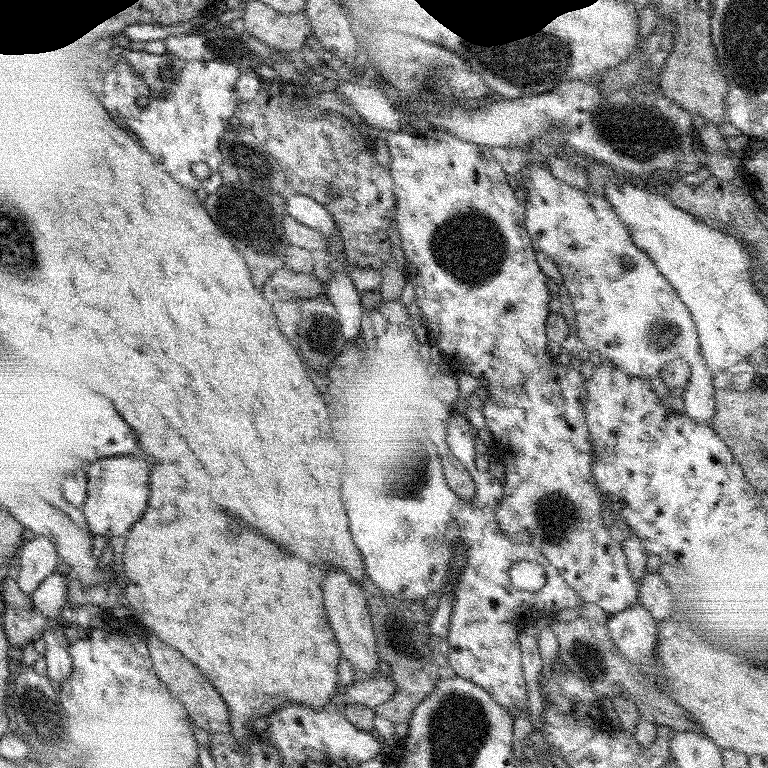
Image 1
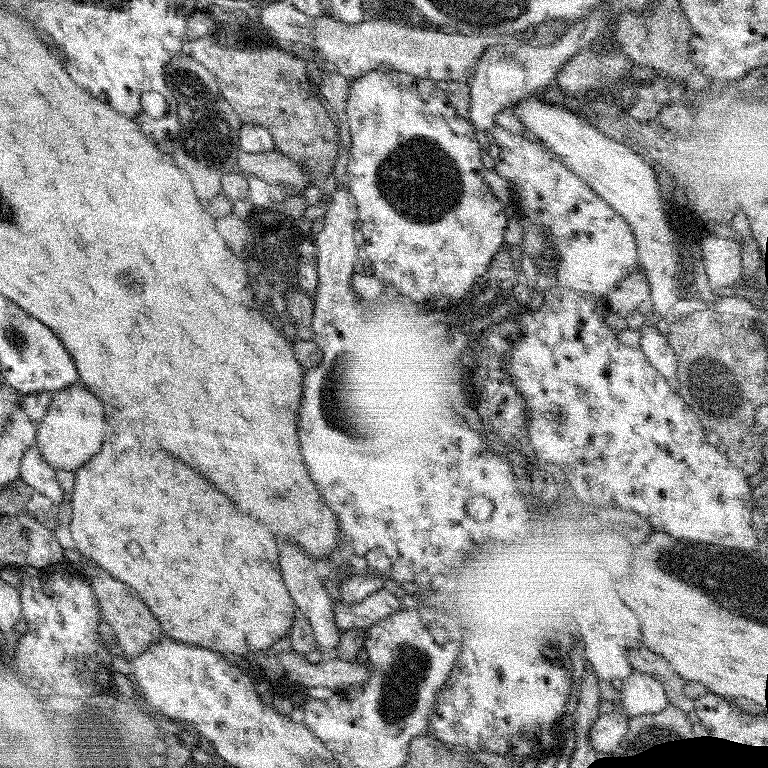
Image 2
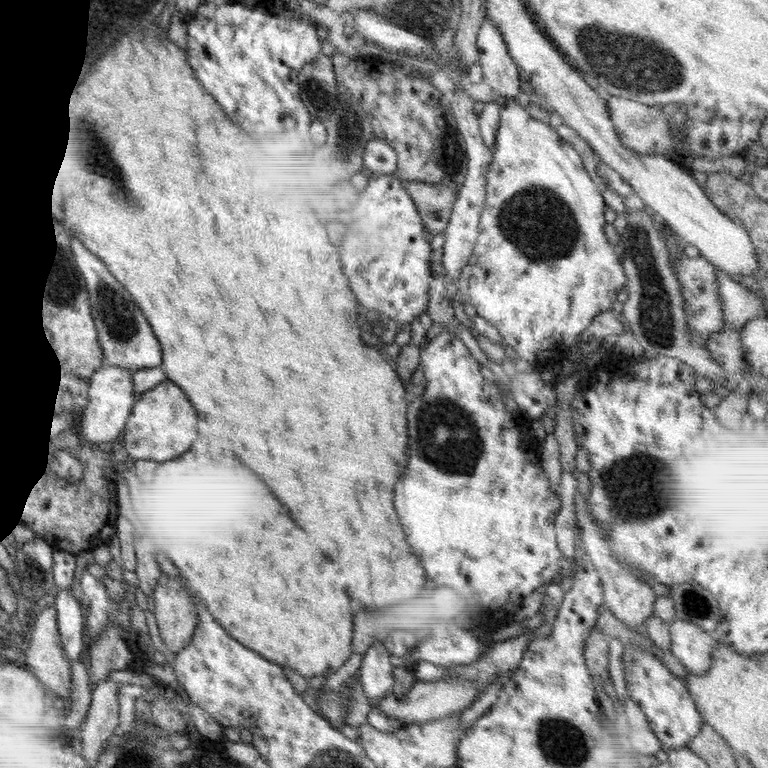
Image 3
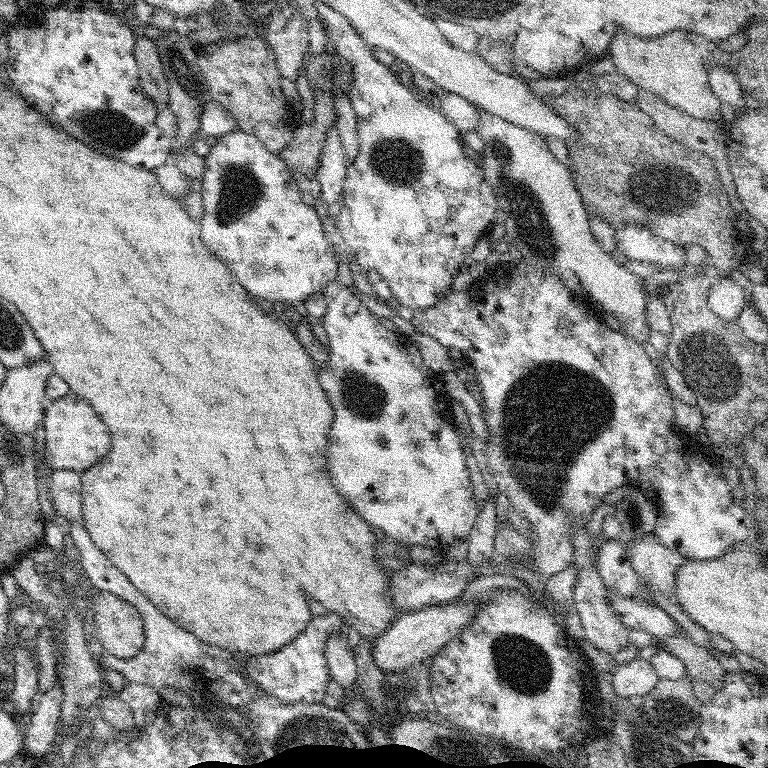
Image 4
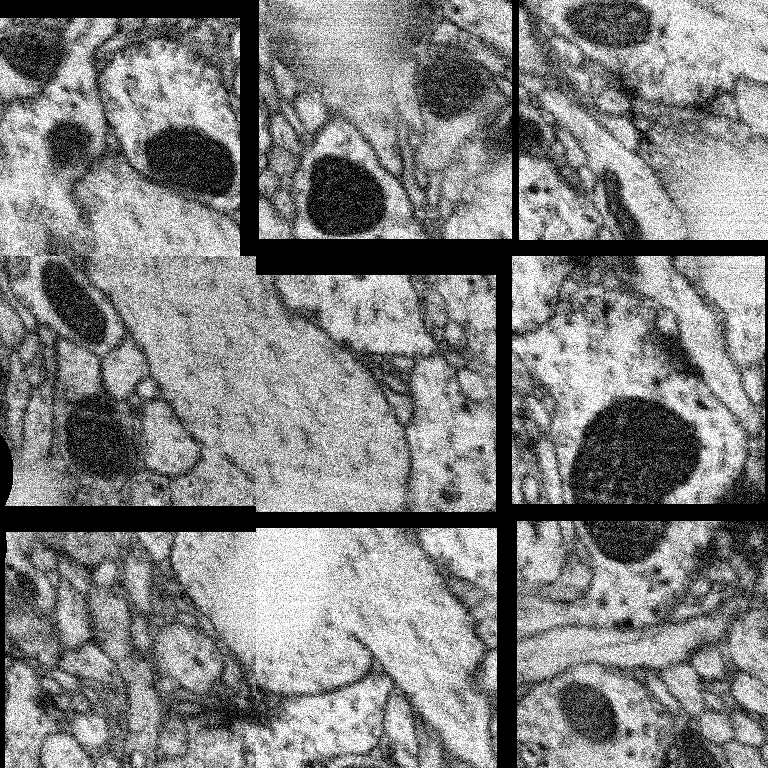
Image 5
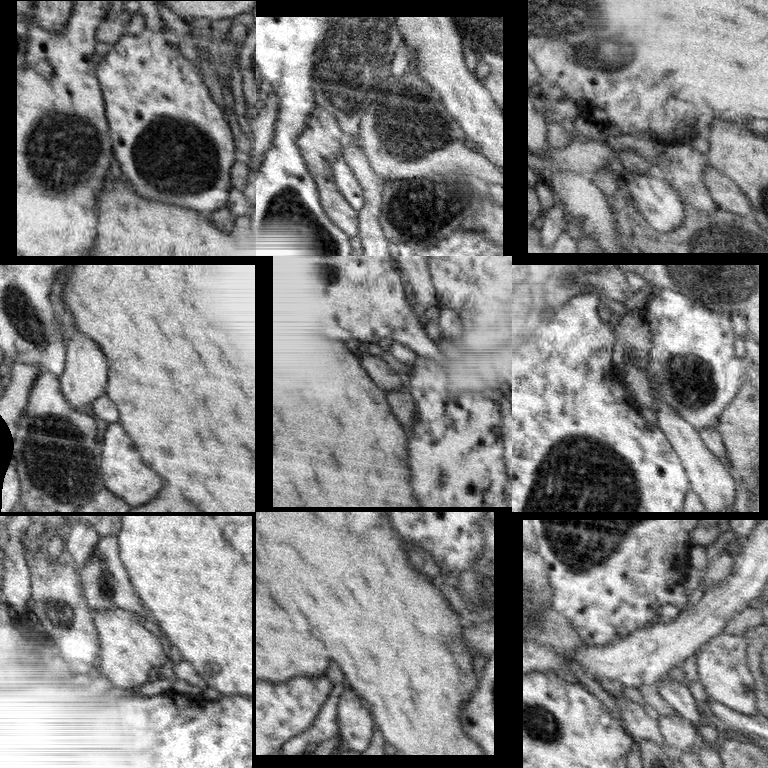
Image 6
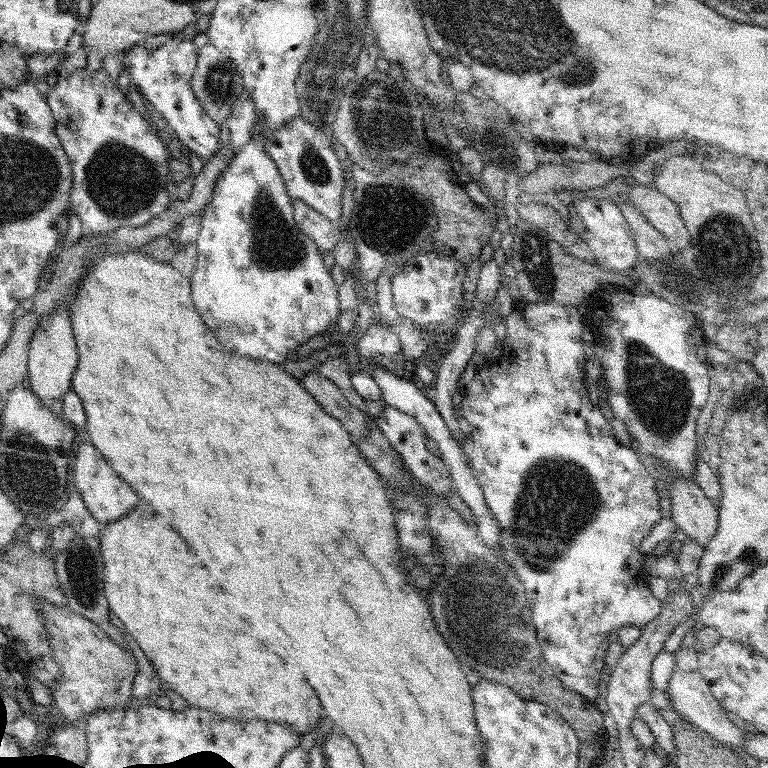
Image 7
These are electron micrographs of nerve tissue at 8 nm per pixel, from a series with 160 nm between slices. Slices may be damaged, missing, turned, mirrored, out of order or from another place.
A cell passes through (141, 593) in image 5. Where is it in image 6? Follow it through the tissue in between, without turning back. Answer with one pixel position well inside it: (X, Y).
(83, 538)

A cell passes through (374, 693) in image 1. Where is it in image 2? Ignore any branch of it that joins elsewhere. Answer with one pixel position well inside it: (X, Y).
(382, 604)

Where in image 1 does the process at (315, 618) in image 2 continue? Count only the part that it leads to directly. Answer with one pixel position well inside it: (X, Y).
(347, 604)

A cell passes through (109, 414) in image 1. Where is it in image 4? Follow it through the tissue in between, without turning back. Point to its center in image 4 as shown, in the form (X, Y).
(3, 329)

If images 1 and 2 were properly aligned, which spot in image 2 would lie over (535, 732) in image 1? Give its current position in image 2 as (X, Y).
(481, 666)

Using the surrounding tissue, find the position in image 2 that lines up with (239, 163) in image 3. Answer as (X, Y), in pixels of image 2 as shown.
(113, 163)

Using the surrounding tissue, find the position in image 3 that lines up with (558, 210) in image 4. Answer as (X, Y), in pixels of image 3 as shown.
(683, 301)

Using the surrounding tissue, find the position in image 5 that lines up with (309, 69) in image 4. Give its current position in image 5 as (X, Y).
(422, 80)

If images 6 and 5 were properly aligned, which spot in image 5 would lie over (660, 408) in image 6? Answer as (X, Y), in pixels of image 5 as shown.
(710, 373)

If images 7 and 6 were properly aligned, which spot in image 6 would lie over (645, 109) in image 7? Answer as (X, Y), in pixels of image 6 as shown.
(699, 88)

